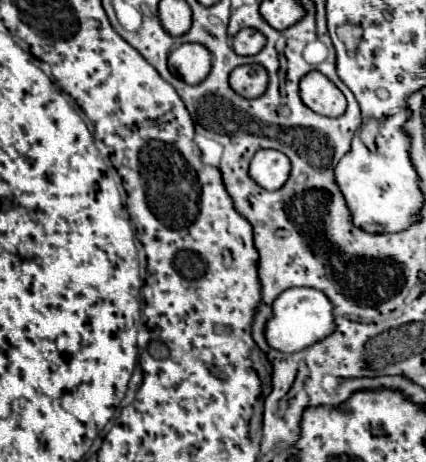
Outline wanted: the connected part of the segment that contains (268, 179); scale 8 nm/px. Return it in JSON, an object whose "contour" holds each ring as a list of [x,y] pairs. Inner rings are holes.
{"contour":[[[258,150],[250,162],[250,176],[266,190],[280,190],[290,170],[288,156],[278,150]]]}

